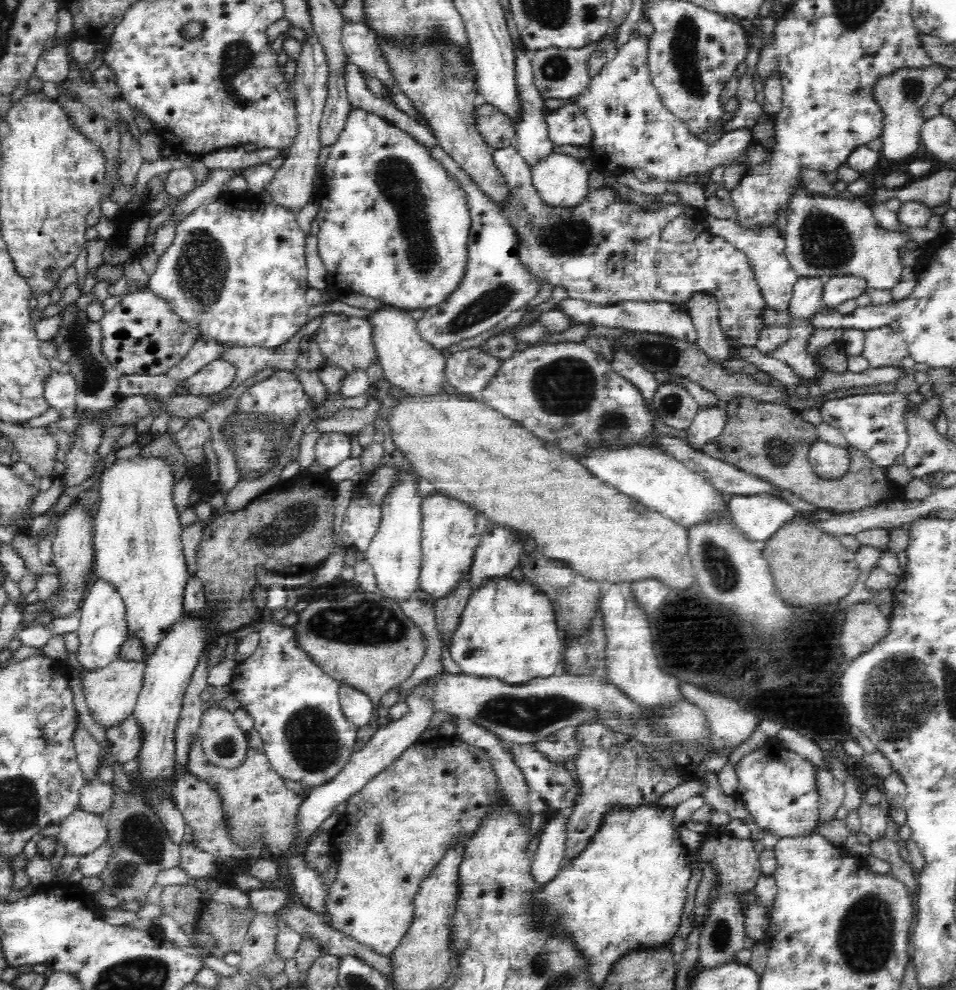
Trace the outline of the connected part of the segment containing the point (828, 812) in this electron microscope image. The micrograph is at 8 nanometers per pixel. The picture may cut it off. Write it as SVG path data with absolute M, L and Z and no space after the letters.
M819 769L820 805L819 822L822 825L831 824L836 819L836 810L842 806L845 797L845 788L840 781L836 781L831 773L824 773Z

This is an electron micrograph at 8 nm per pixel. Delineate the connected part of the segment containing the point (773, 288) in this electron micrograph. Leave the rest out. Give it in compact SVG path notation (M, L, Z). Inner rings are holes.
M705 214L703 220L712 234L724 238L736 250L746 255L754 283L762 294L766 309L776 313L788 311L792 292L799 277L790 267L785 255L785 239L780 234L778 226L764 229L745 229L735 225L730 219L719 219L710 214Z

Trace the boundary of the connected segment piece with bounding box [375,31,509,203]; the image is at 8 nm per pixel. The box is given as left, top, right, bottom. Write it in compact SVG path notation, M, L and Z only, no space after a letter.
M436 31L435 35L424 37L422 39L410 37L408 39L396 39L392 37L384 37L384 34L375 32L380 52L382 53L384 62L388 64L390 75L400 92L409 100L413 110L415 110L421 120L428 125L434 136L438 139L439 147L450 157L460 168L472 177L472 180L483 190L484 193L491 198L493 202L503 202L508 198L507 179L497 172L493 163L493 149L491 149L476 130L473 121L473 110L479 102L479 97L475 87L475 71L473 62L470 57L464 53L462 47L456 43L452 43L448 37L440 31Z

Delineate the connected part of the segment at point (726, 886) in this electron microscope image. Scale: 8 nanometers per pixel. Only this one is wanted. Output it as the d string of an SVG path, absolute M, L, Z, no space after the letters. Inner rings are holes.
M712 827L702 836L700 846L688 852L688 860L691 874L698 874L704 868L710 868L714 872L706 904L708 914L700 932L697 962L698 966L708 968L728 961L735 962L736 952L744 949L743 940L746 935L744 918L748 908L746 900L755 891L762 871L759 854L756 853L751 838L737 838L726 829Z

